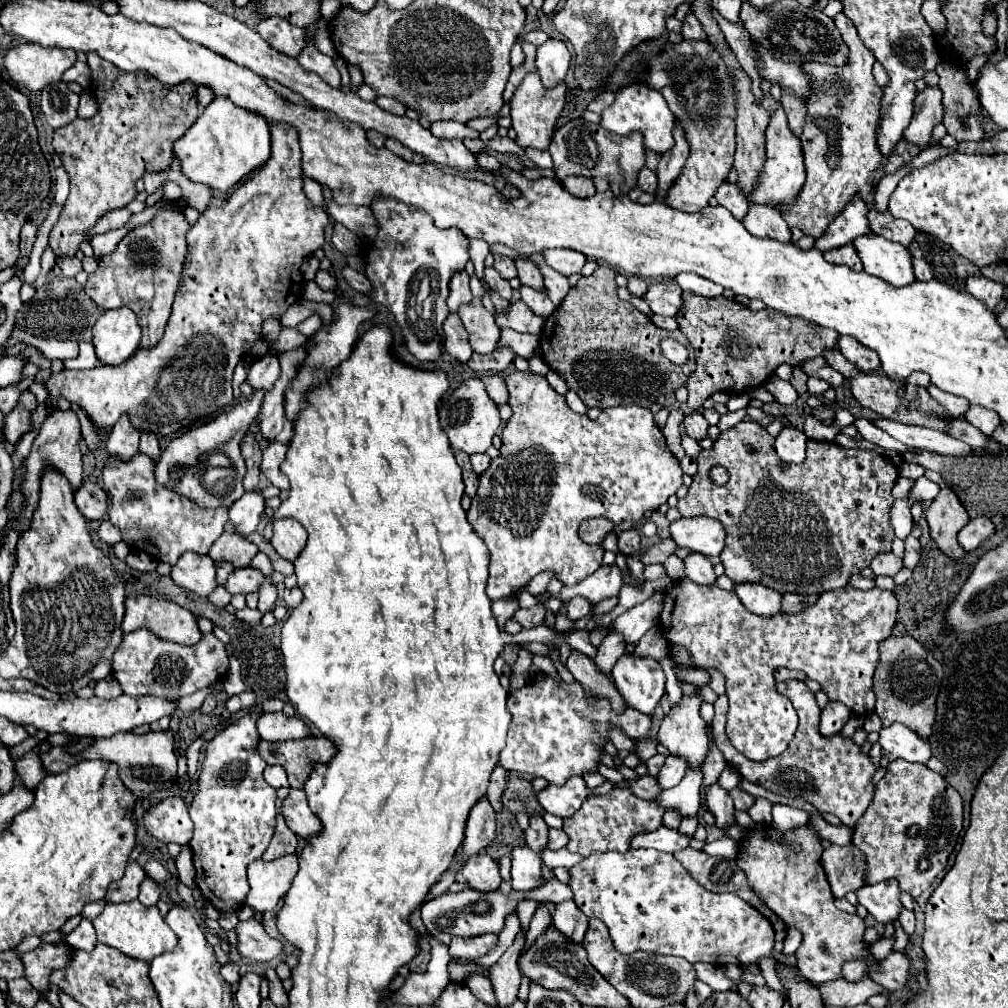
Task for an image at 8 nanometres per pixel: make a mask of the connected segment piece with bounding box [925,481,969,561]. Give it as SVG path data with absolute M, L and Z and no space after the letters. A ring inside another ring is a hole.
M941 481L939 485L941 485L941 493L925 511L927 523L929 523L935 545L947 557L951 557L953 561L959 561L965 557L965 551L957 543L957 533L969 521L969 515L965 507L957 501L957 495L945 485L945 481Z

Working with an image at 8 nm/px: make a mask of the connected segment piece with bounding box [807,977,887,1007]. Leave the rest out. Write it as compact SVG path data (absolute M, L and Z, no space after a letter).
M845 979L841 981L829 981L829 983L811 983L807 981L809 985L813 985L815 989L819 989L819 993L823 995L825 999L825 1005L831 1005L831 1007L855 1007L855 1005L861 1005L867 1001L867 997L875 995L875 993L883 993L887 995L885 989L881 989L879 985L875 985L873 981L869 979L861 979L859 983L849 983Z

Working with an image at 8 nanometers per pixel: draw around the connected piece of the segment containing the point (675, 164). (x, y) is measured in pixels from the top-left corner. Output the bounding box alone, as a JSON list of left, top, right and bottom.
[657,123,689,201]

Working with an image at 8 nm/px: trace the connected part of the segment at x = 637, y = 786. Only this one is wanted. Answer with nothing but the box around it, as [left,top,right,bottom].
[617,775,661,799]

